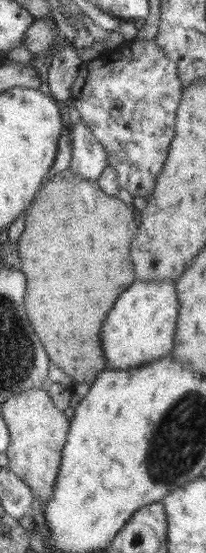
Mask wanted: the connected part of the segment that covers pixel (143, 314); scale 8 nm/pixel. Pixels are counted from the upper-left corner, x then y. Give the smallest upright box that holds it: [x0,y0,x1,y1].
[100,281,178,371]

